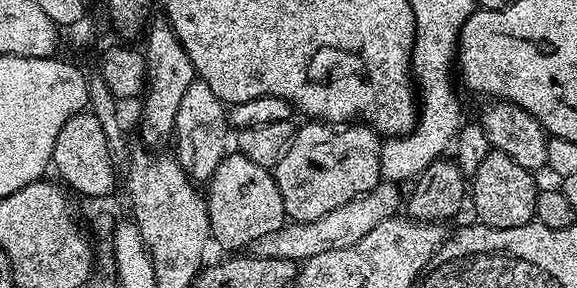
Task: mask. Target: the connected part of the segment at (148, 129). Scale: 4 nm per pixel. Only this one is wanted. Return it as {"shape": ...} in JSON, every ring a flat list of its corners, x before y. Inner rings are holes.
{"shape":[[163,16,153,17,147,23,148,39,142,45,142,53,148,65,148,85,143,95,144,123,140,126,140,138,145,147,160,148,164,141,173,137,176,128,178,107,182,101,182,95,190,84,197,81,194,64,190,64,190,56,186,56,186,48,178,40,174,28]]}

